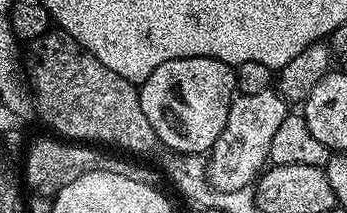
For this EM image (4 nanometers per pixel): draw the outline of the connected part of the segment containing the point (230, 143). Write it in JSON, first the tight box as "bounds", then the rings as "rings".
{"bounds":[207,88,290,191],"rings":[[[273,88],[263,90],[263,94],[238,95],[234,99],[227,114],[227,126],[223,126],[223,134],[219,134],[207,156],[207,175],[218,191],[248,188],[256,181],[269,159],[271,138],[275,138],[275,130],[279,130],[283,118],[290,112],[290,105]]]}

